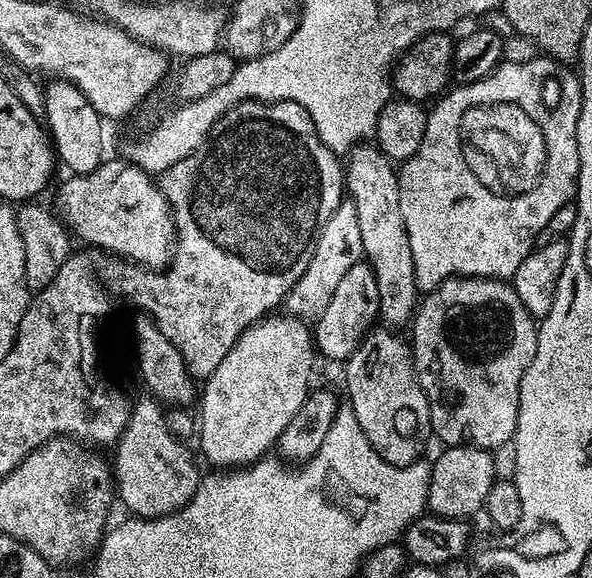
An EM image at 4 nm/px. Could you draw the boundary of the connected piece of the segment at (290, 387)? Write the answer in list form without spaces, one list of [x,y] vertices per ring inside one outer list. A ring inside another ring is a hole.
[[[269,315],[247,326],[240,338],[232,344],[226,359],[222,359],[222,363],[218,363],[215,371],[203,382],[204,389],[202,385],[202,392],[198,397],[198,438],[200,437],[200,449],[204,452],[205,459],[216,465],[212,467],[217,470],[235,471],[263,458],[277,444],[287,425],[309,397],[312,353],[314,357],[313,334],[303,320],[293,319],[288,315],[276,316]]]

